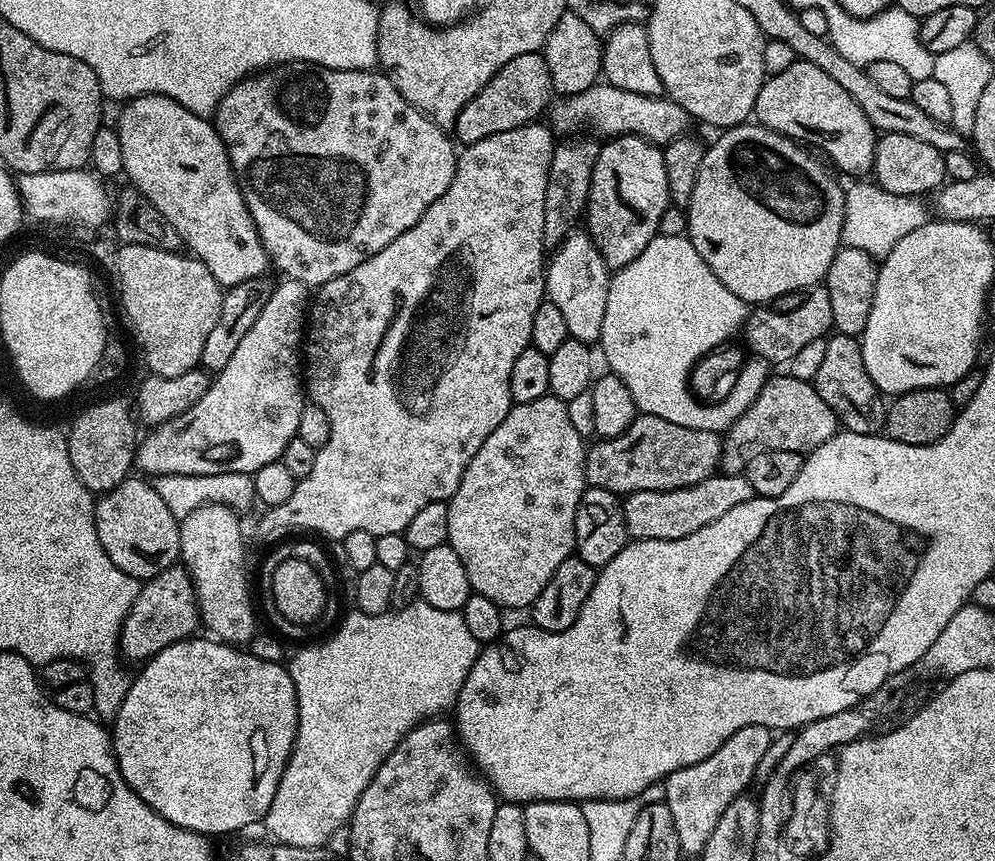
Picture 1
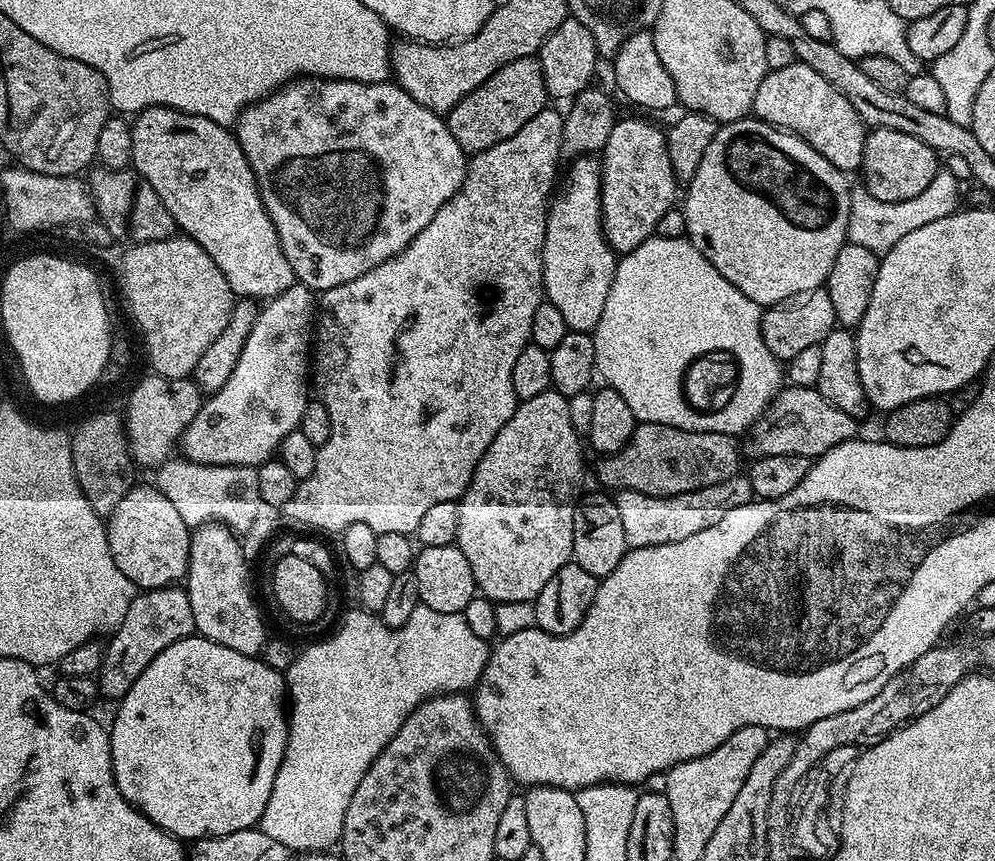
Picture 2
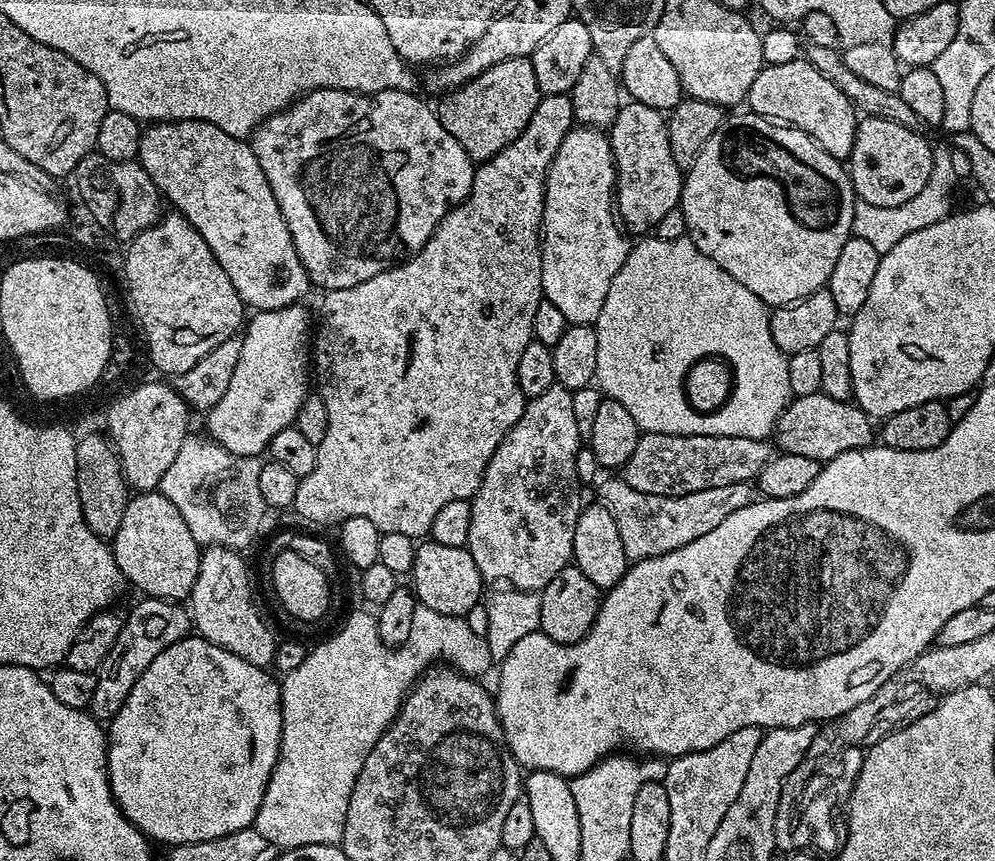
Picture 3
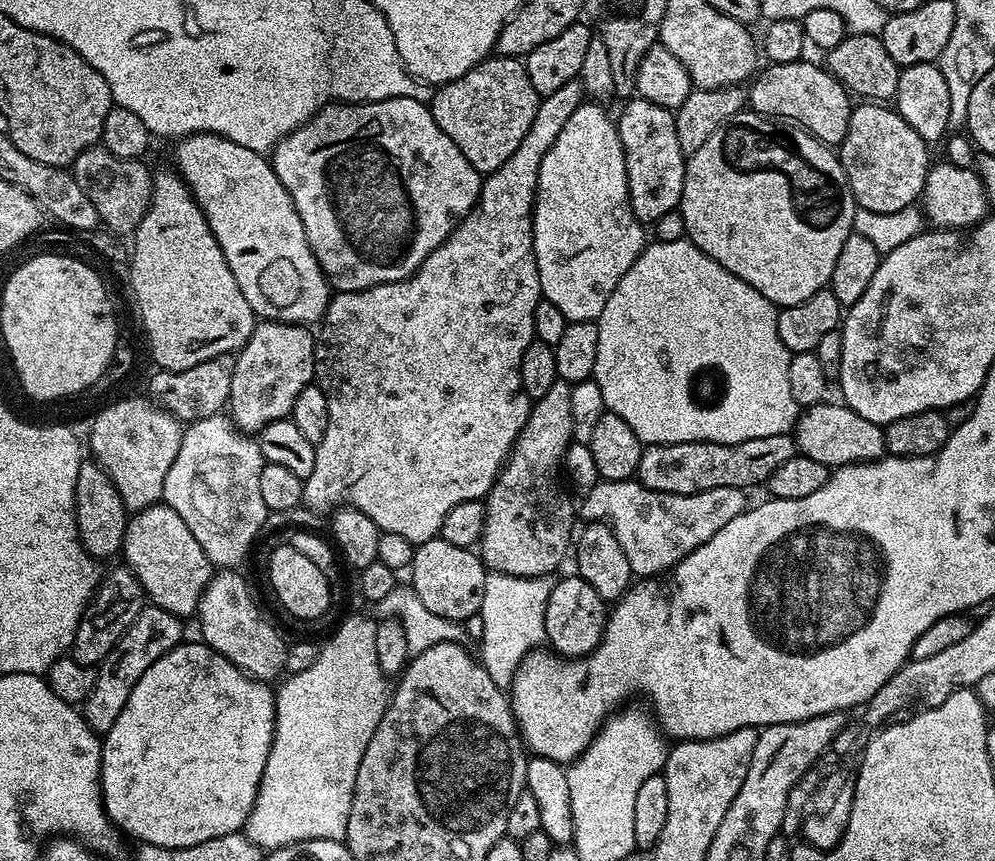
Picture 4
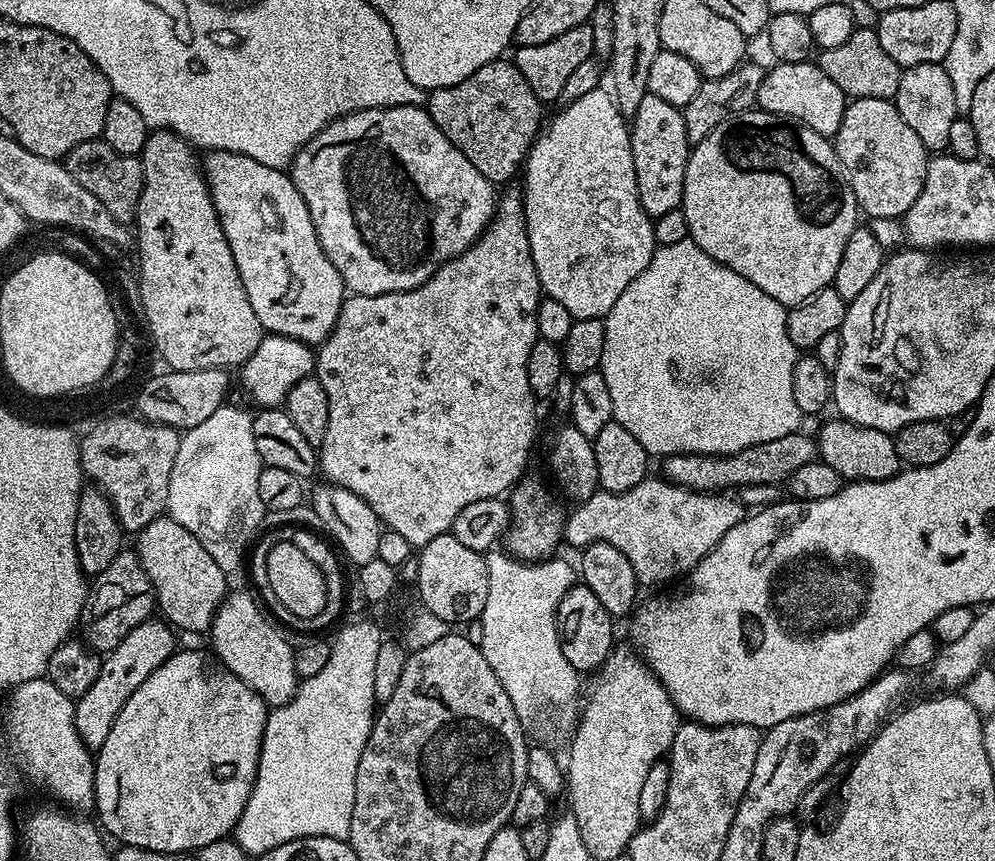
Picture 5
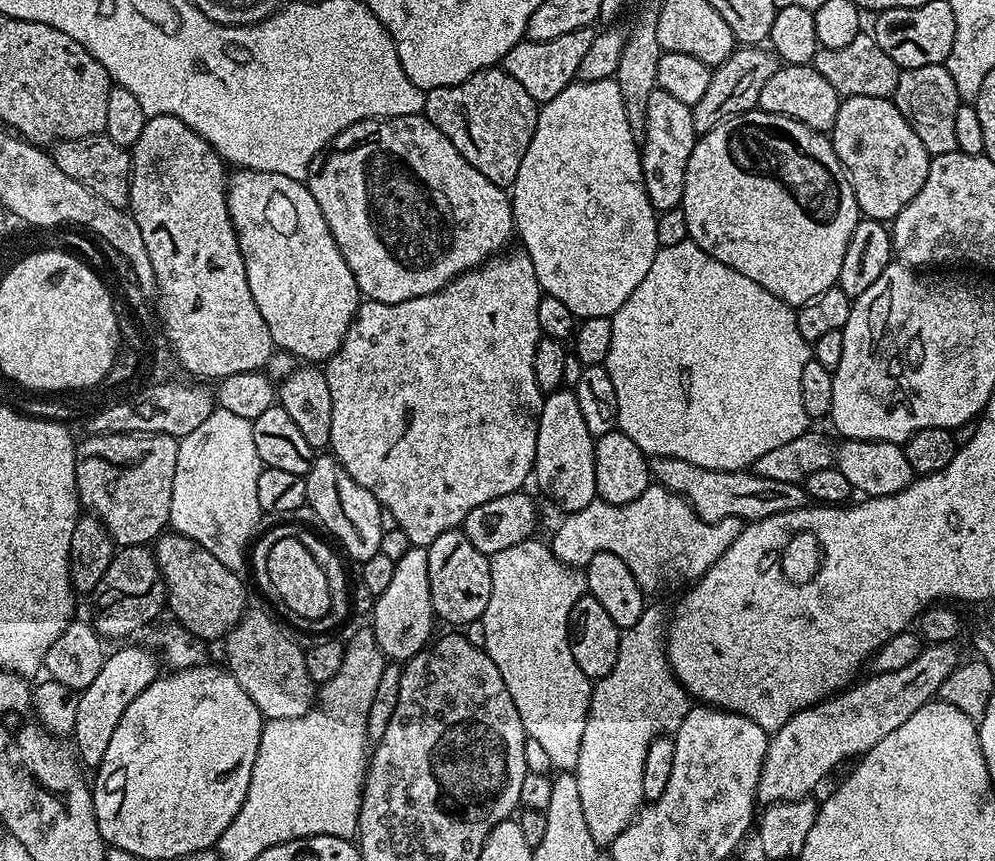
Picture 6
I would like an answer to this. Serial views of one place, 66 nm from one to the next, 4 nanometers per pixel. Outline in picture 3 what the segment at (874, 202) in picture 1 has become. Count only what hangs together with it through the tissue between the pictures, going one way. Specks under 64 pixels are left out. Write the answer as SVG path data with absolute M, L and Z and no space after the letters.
M946 146L935 153L932 162L932 173L922 186L922 194L914 194L910 202L902 202L902 206L870 206L870 202L857 199L854 206L854 222L852 235L862 238L868 245L874 246L882 254L894 250L902 238L923 230L926 226L934 226L934 222L942 222L953 211L952 195L956 192L958 177L954 174L954 165L950 163L950 154L953 149Z

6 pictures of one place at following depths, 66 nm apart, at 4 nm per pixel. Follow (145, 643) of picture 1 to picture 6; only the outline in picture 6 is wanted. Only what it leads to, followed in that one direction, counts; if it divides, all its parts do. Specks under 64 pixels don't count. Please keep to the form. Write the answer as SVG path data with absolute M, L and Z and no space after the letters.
M136 642L120 646L125 648L118 649L113 656L112 653L105 655L98 678L94 678L94 682L90 682L90 686L86 686L76 697L78 710L74 714L70 740L79 763L85 769L99 768L102 758L106 758L110 738L114 735L118 722L122 722L122 714L126 714L126 706L130 706L130 702L134 702L134 698L138 698L138 694L142 694L142 690L146 690L146 686L153 684L157 676L161 675L162 664L157 653L155 656L154 653L147 652L146 649L132 643Z

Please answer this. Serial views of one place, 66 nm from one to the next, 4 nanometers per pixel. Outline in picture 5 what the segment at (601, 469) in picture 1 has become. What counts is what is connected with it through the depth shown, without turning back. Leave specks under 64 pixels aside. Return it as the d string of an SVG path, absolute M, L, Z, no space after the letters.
M801 430L794 434L786 434L786 438L774 438L774 442L762 442L758 446L750 446L741 452L729 456L699 456L698 454L674 454L663 457L663 479L671 484L688 488L692 492L710 492L717 490L741 490L746 487L763 484L783 485L794 474L806 466L808 462L818 459L818 444Z

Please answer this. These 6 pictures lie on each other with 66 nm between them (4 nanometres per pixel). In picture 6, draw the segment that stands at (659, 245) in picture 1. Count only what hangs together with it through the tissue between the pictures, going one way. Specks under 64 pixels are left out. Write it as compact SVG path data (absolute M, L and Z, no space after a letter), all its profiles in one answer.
M686 239L678 242L678 246L657 248L654 262L650 262L650 270L646 270L646 278L634 286L634 294L626 298L626 302L611 316L610 354L606 354L603 366L610 374L610 382L614 382L614 391L618 398L619 431L626 434L649 458L665 456L693 463L706 470L739 472L755 465L762 454L777 449L778 446L791 442L803 432L809 431L810 421L806 414L806 406L802 406L802 370L806 362L813 359L813 345L798 331L798 322L793 305L782 302L770 294L770 290L762 290L758 282L738 274L738 270L730 270L730 266L722 266L718 258L710 258L706 250L702 250L694 241Z

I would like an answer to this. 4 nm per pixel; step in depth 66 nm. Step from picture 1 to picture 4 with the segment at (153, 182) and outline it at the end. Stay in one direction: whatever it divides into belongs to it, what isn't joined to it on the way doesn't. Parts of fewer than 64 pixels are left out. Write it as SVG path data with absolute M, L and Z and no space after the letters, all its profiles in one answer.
M209 132L179 137L175 144L175 171L198 202L214 238L218 238L218 246L222 246L222 254L226 254L226 262L230 262L230 270L246 302L250 302L250 310L254 310L261 321L280 320L284 324L305 326L312 326L315 320L316 323L323 321L330 299L330 285L306 242L302 218L298 218L298 210L294 210L286 186L278 182L278 174L274 174L269 157Z

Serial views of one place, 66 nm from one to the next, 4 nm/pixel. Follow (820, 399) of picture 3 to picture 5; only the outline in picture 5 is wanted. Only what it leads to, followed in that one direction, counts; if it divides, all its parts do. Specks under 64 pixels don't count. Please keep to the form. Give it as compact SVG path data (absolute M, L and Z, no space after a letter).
M835 418L828 420L820 428L818 435L818 456L825 460L845 482L858 480L889 480L901 471L902 461L895 449L895 442L889 433L878 426L867 428L856 420Z

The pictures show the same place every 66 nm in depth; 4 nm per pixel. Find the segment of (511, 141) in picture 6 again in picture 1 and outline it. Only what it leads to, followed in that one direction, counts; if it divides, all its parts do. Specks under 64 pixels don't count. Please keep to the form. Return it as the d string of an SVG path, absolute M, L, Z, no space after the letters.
M543 51L518 54L518 58L510 58L510 62L506 62L506 66L502 66L486 86L482 86L478 95L462 106L454 125L455 139L467 146L482 138L490 138L490 134L502 134L502 130L514 130L533 123L539 117L536 115L544 107L549 107L548 99L553 99L553 96L550 66L546 66Z

